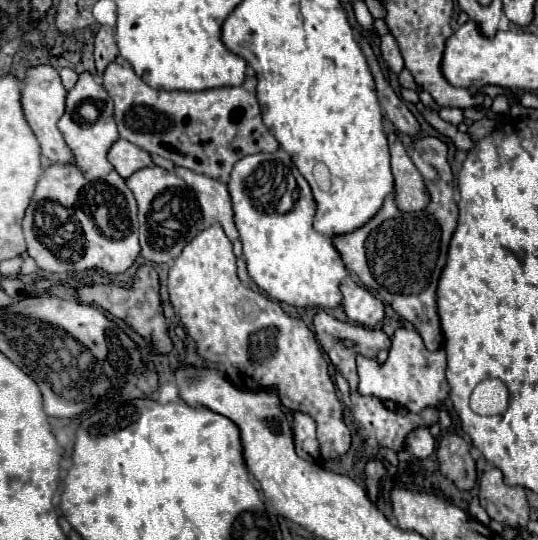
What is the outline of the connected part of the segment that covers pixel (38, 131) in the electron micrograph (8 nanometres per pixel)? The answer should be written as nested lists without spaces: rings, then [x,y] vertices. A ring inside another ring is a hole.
[[[39,65],[39,67],[27,69],[27,79],[21,89],[21,103],[23,103],[25,119],[41,143],[41,155],[53,163],[73,163],[73,153],[69,151],[63,135],[57,129],[57,121],[65,113],[65,95],[67,91],[61,83],[61,77],[51,65]]]

